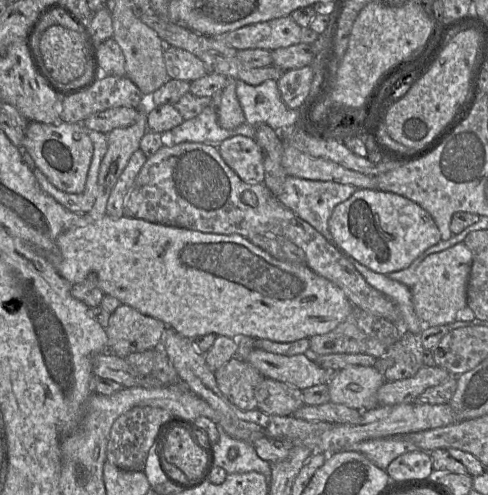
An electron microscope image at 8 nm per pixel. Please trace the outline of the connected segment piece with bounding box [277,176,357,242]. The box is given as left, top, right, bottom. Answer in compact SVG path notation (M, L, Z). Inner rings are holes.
M287 176L278 200L333 242L328 221L334 208L350 198L356 187L334 181Z

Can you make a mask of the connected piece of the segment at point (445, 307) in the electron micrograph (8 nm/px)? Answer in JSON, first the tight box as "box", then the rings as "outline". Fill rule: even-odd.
{"box":[411,242,472,326],"outline":[[[464,242],[428,255],[416,268],[417,282],[411,288],[416,316],[424,326],[448,325],[456,321],[457,313],[467,306],[467,284],[472,254]]]}

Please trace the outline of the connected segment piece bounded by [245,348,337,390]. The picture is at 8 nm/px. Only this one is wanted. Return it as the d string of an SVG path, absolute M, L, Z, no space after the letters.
M254 349L245 360L259 371L265 378L287 383L300 390L304 390L314 385L329 382L332 374L337 371L328 371L309 360L304 354L286 356L271 353L269 351Z

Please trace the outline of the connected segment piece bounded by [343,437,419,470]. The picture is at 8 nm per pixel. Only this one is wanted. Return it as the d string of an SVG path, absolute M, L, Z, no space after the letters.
M403 437L364 440L343 448L343 451L363 454L382 470L386 470L389 464L400 455L415 450L419 448Z

